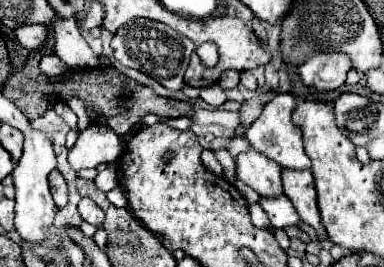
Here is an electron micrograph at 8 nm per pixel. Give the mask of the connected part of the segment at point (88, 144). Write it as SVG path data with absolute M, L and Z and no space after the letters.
M90 125L80 131L74 147L68 151L68 163L74 171L96 169L102 163L116 161L120 155L120 137L106 125Z

